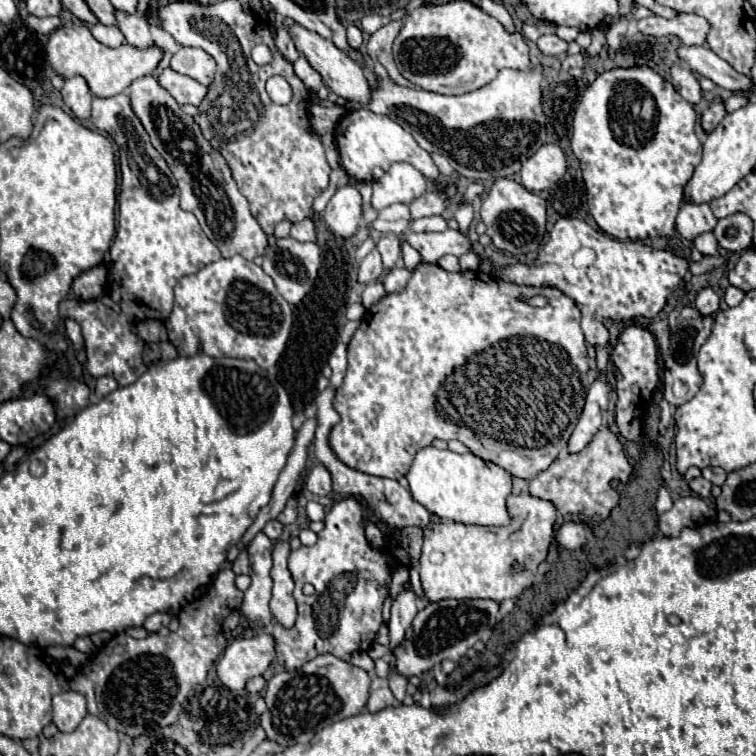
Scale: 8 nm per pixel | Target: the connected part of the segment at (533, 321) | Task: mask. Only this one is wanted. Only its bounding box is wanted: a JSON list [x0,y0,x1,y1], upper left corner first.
[329,264,587,480]

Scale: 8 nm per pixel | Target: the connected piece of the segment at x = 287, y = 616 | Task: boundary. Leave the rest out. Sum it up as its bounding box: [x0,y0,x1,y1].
[269,542,297,628]

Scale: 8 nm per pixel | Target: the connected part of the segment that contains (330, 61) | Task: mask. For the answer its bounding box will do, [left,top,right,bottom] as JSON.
[291,26,371,104]

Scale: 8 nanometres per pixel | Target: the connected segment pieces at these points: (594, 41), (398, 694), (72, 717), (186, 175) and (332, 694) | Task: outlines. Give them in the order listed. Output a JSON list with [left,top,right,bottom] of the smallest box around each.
[[585,26,605,56],[389,672,407,702],[53,690,87,732],[129,76,267,260],[261,654,369,746]]

